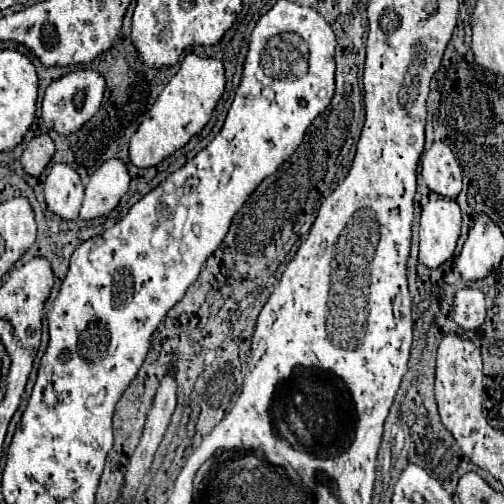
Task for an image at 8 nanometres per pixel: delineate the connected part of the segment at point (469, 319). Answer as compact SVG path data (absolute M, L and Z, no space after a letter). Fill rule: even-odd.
M463 287L455 293L453 317L463 331L477 329L485 321L485 295L475 287Z

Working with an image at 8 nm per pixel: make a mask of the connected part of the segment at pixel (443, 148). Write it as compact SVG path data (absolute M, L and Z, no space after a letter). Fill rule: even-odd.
M435 141L421 159L421 175L427 187L441 197L455 199L461 193L463 171L447 143Z

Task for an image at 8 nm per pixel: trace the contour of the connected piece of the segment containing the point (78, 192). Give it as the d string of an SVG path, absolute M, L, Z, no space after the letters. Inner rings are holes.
M55 163L45 179L47 209L61 219L77 219L83 201L83 183L67 163Z

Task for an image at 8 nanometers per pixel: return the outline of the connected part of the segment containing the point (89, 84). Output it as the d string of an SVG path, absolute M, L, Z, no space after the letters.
M77 69L63 75L61 79L53 81L45 91L45 97L43 97L45 125L61 135L69 135L81 129L99 111L101 101L103 101L103 91L105 91L105 79L101 73L93 69Z

